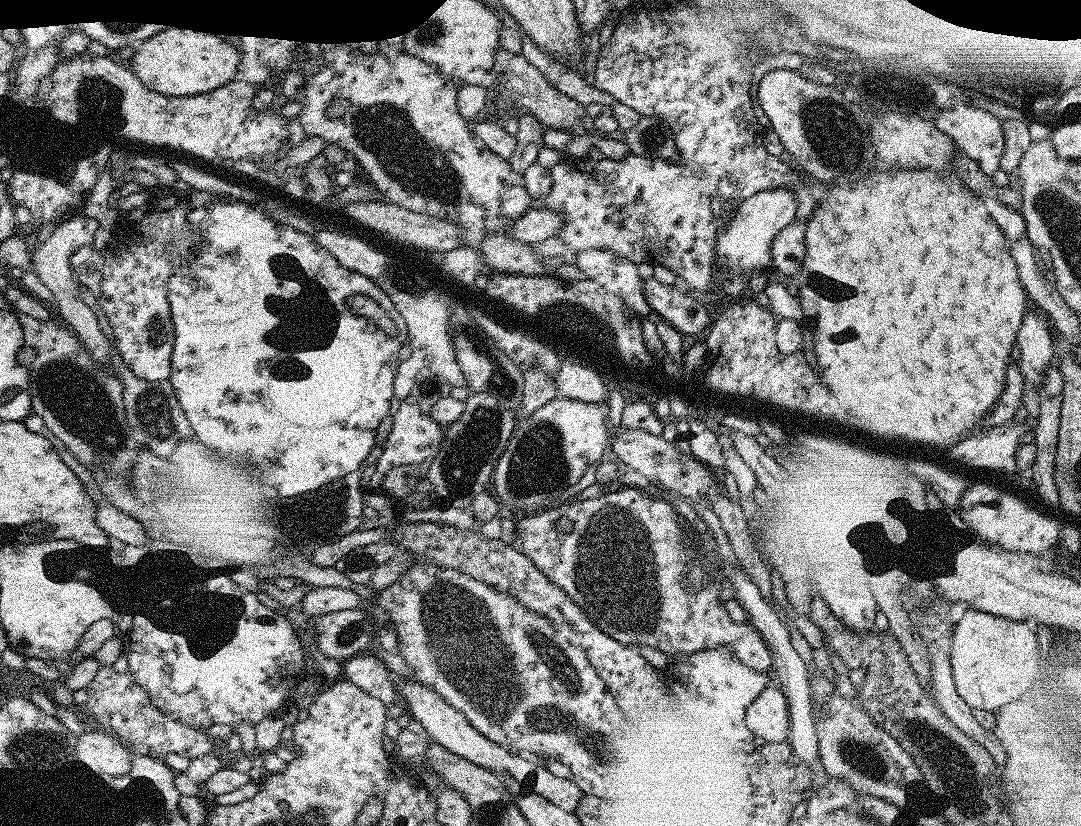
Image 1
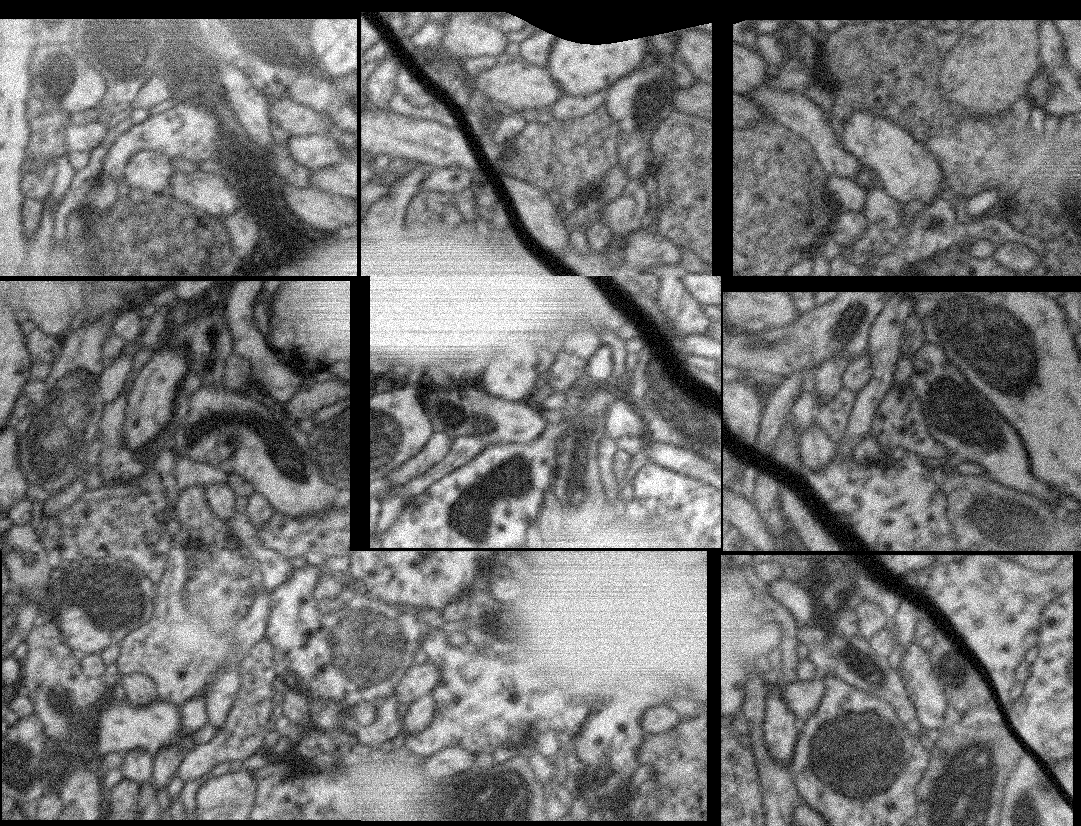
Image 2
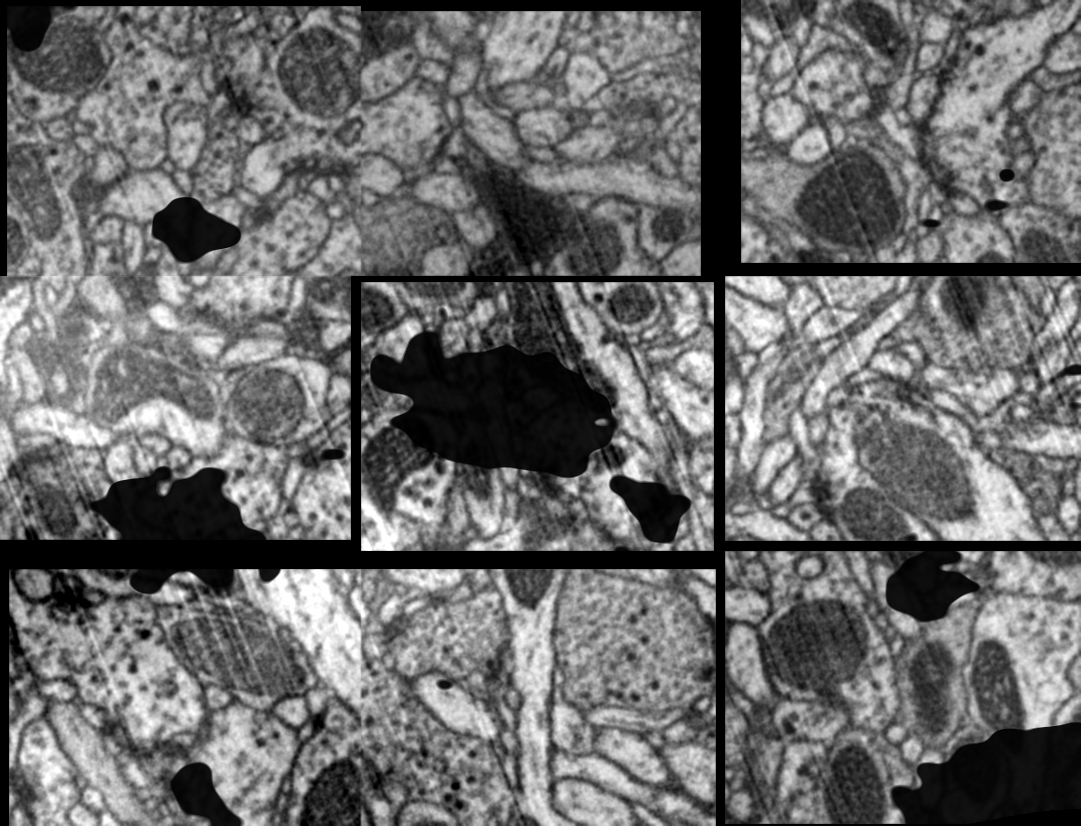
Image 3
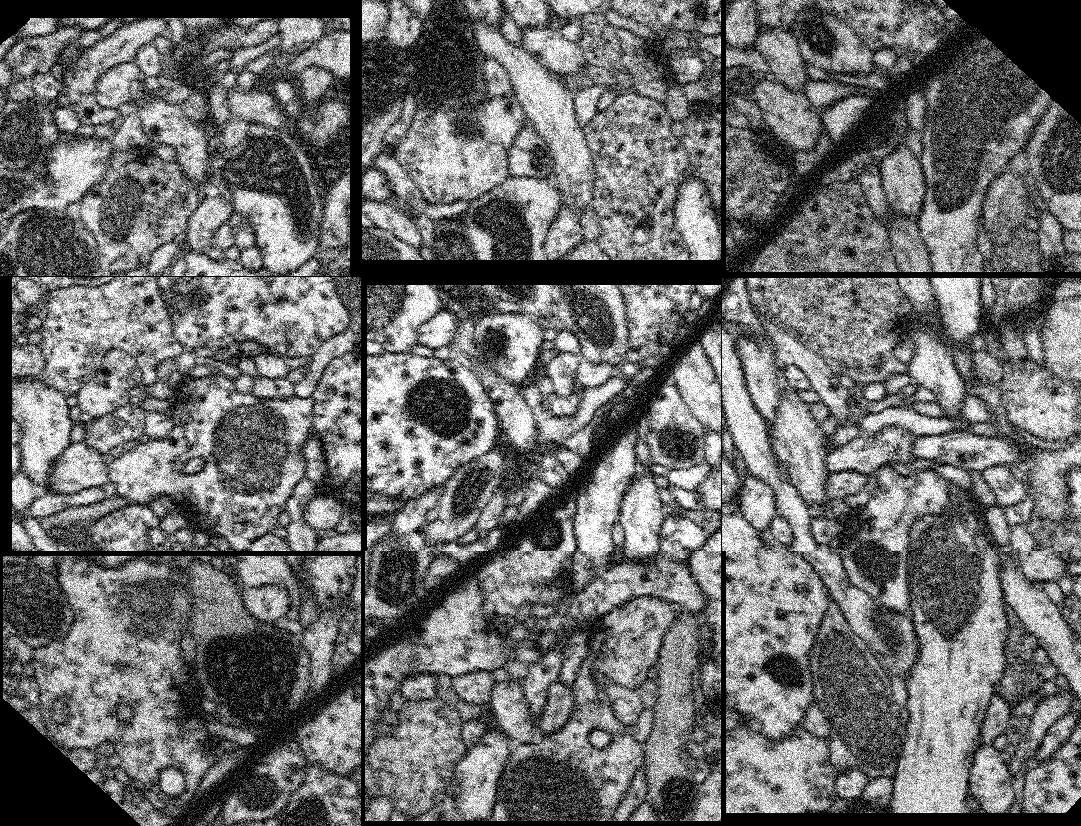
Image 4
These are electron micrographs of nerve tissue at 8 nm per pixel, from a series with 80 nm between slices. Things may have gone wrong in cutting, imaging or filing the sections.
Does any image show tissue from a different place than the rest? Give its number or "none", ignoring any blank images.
1

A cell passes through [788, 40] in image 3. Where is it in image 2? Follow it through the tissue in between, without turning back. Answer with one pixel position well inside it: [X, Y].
[421, 680]

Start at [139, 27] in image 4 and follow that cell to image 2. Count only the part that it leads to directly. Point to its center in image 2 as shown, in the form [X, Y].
[4, 485]

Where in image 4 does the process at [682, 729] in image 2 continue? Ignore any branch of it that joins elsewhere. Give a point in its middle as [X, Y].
[413, 768]

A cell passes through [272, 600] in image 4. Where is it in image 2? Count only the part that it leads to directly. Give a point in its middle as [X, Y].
[451, 762]

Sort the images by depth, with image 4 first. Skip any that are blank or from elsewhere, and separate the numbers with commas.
4, 3, 2

